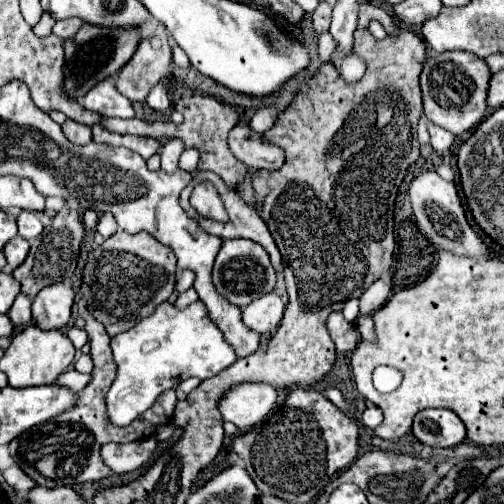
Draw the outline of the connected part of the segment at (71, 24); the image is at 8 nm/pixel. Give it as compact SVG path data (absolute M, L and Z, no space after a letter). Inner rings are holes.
M68 18L68 20L60 20L60 22L56 22L56 26L54 26L54 34L56 36L60 36L60 38L72 38L78 30L80 30L80 26L82 26L82 20L80 18Z

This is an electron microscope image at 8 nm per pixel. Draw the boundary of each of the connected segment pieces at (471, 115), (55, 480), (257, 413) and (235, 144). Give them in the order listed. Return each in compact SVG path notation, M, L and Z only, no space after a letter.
M452 50L442 54L432 54L422 68L420 86L422 86L422 104L424 114L436 126L462 134L478 126L486 114L486 90L490 82L490 70L482 58L472 52Z
M84 309L82 317L86 322L84 330L88 332L88 338L90 338L88 344L90 344L90 356L94 362L90 384L80 390L76 404L70 410L54 416L52 420L44 424L38 424L36 428L30 428L28 432L20 434L18 438L10 442L10 456L38 486L74 486L74 484L84 484L84 482L98 482L110 476L112 470L104 464L100 456L100 448L104 444L108 442L124 444L124 442L150 438L154 436L154 428L170 422L174 414L176 392L168 390L158 396L156 404L148 412L144 412L140 420L134 420L126 428L108 428L108 420L98 420L98 414L106 412L104 396L116 376L116 364L110 352L110 336L106 334L102 323L94 320L87 309Z
M240 382L234 384L218 402L224 420L236 424L240 432L248 432L272 413L276 404L276 390L270 384Z
M242 124L230 132L228 144L232 154L252 170L278 170L286 160L280 146L264 142L262 134Z

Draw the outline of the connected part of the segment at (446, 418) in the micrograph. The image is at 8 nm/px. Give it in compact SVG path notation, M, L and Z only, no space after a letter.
M446 408L418 412L412 424L412 434L418 442L432 448L452 448L466 440L464 422Z

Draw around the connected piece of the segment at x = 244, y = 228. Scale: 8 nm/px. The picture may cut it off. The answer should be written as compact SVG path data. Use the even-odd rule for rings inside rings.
M194 172L194 176L192 176L192 180L190 180L190 184L184 188L184 192L180 194L180 204L182 204L182 208L186 208L186 212L192 216L192 218L196 218L198 223L206 232L212 232L214 236L220 236L220 238L248 238L248 240L254 240L254 242L258 242L258 244L262 244L264 246L264 250L270 254L270 258L272 258L272 264L274 264L274 268L280 272L282 270L282 256L280 256L280 250L276 248L276 242L272 240L272 236L270 236L270 232L268 232L268 226L264 224L264 220L258 216L258 212L254 210L254 206L248 206L242 198L240 198L240 194L238 194L238 190L232 190L232 188L228 188L216 174L212 174L212 172ZM198 182L210 182L214 188L216 188L216 192L218 192L218 196L222 198L222 202L224 202L224 208L226 208L226 212L228 212L228 222L214 222L214 220L209 220L198 216L195 212L194 208L190 205L190 194L192 194L192 190L194 190L194 186L198 184Z

